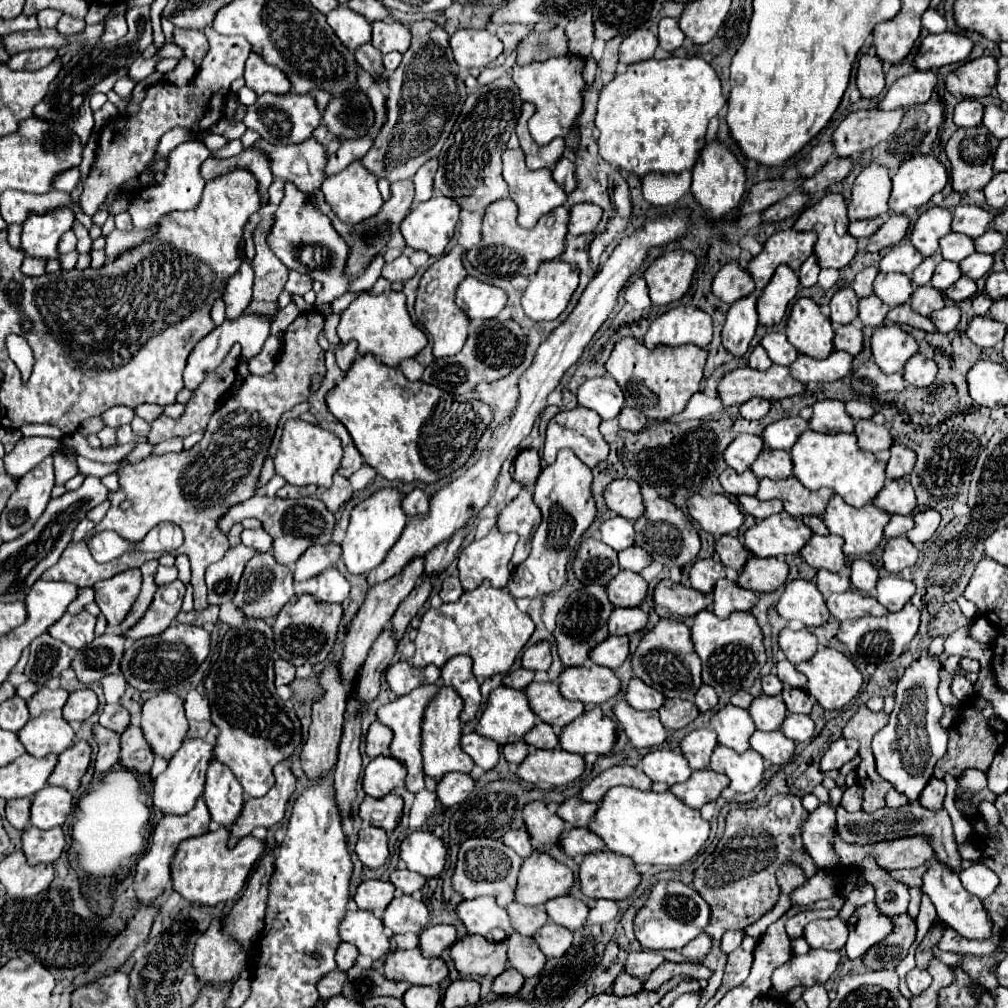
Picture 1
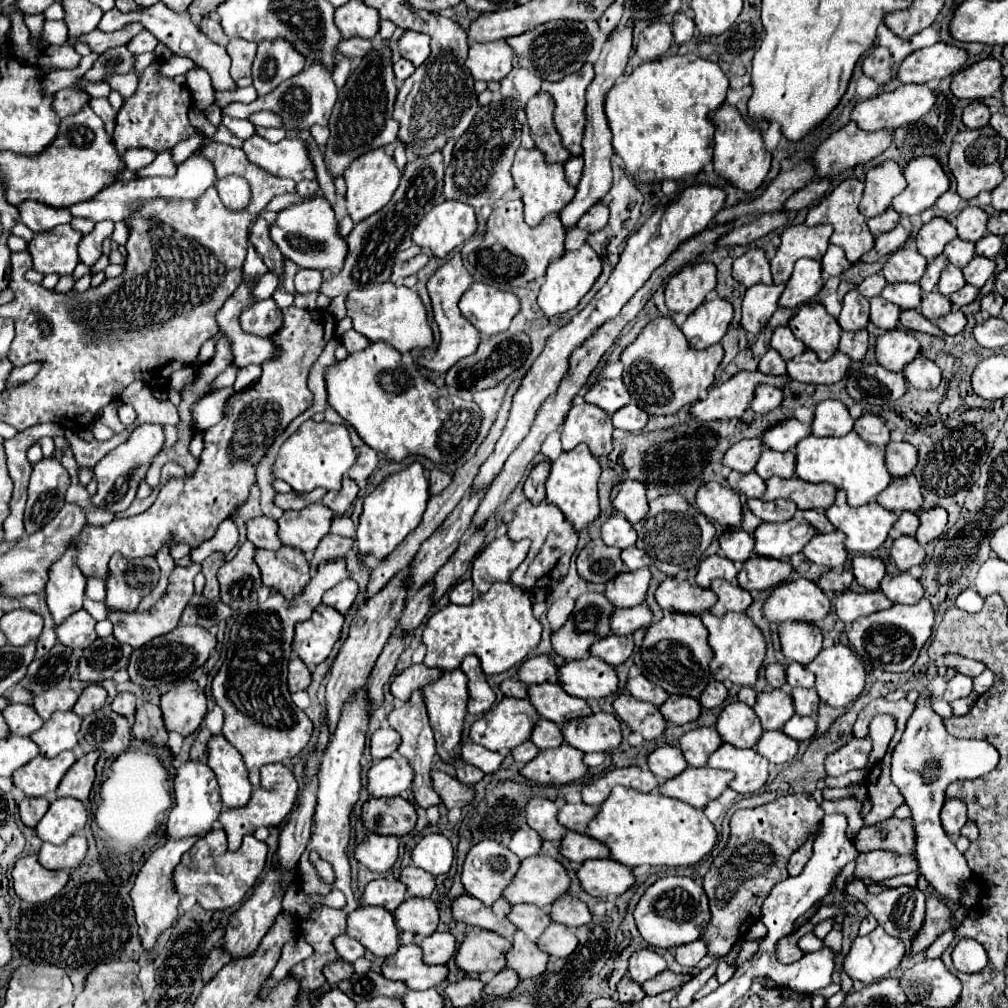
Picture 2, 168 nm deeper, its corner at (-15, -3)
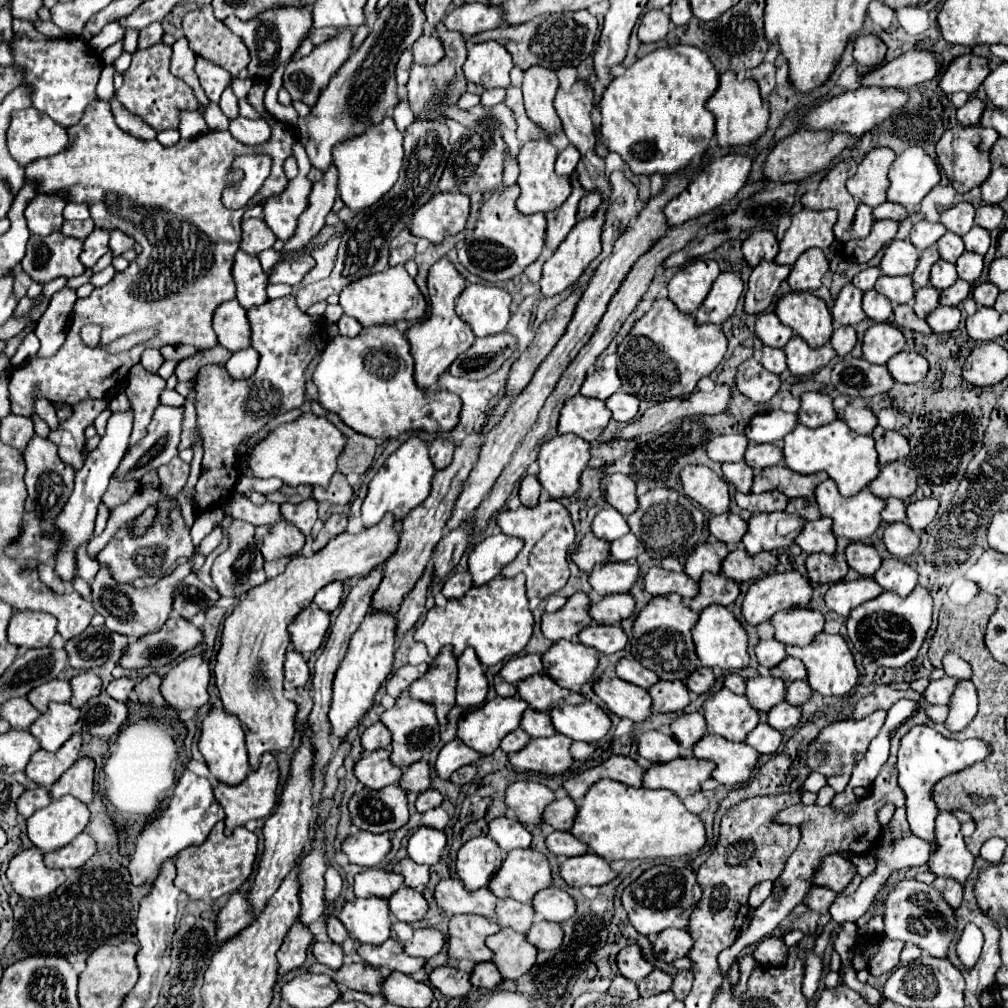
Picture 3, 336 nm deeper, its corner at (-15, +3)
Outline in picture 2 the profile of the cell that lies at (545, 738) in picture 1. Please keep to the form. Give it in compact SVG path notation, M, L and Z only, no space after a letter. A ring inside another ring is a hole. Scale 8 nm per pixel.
M538 718L530 740L532 740L540 750L544 750L544 748L556 748L556 746L564 744L562 734L560 734L560 726L554 724L554 722L550 722L550 720L546 720L546 718Z

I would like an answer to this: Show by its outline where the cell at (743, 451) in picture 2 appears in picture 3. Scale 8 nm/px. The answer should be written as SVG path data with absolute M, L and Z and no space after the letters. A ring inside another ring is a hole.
M744 434L716 436L708 444L708 456L716 462L742 462L748 448L748 438Z

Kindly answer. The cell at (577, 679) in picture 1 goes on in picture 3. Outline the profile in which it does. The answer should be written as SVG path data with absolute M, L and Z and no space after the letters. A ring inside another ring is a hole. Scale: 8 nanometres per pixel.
M560 640L542 656L546 674L562 688L574 688L590 682L598 668L598 652L584 644Z

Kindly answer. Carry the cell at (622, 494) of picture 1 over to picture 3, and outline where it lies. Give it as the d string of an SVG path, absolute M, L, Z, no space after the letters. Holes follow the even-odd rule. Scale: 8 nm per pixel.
M624 474L606 476L606 502L614 506L624 516L636 512L638 498L636 498L636 482Z

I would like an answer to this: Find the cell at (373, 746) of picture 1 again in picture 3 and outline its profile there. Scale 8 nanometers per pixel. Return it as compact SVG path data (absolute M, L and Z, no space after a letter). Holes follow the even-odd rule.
M376 722L370 728L364 730L362 734L362 748L366 752L378 750L378 748L388 748L392 744L392 734L388 728L384 728L384 724Z

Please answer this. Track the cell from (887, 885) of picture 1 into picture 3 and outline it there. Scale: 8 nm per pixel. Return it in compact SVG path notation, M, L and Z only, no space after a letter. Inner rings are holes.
M902 880L892 886L882 902L884 906L884 936L890 940L902 940L904 944L914 944L936 958L946 958L946 950L954 940L954 916L952 908L944 904L942 896L918 880Z

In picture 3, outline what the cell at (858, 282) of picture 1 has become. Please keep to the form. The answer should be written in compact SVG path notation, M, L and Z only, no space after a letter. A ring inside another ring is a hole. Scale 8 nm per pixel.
M866 268L866 270L862 270L860 274L856 274L852 282L854 282L862 292L868 292L868 290L874 288L874 284L876 284L876 280L878 280L880 276L882 276L880 268Z

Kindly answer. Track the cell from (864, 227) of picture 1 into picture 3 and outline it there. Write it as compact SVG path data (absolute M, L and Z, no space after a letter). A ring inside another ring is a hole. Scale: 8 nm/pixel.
M884 202L884 204L880 204L880 206L876 206L872 210L872 216L874 216L874 220L896 220L896 222L902 222L908 216L908 212L900 204Z

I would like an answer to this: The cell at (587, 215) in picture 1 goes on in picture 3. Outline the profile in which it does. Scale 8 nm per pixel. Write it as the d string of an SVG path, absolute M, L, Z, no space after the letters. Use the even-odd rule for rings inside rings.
M590 192L588 196L584 196L578 206L578 220L592 216L600 208L600 204L602 204L602 196L598 192Z

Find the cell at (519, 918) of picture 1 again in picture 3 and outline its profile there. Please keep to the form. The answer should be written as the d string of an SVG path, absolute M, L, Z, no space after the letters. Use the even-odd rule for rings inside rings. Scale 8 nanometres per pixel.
M506 898L506 900L498 902L496 916L498 916L496 922L502 928L514 928L516 932L526 934L534 924L536 912L534 912L532 904L522 904L522 902L516 902L512 898Z

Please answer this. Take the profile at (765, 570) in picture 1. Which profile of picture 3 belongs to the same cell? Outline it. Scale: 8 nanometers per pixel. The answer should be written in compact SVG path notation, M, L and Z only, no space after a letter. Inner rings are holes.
M736 548L726 556L722 572L736 582L748 582L748 580L760 580L762 576L774 572L776 566L778 558L770 552L760 552L750 556L744 548Z

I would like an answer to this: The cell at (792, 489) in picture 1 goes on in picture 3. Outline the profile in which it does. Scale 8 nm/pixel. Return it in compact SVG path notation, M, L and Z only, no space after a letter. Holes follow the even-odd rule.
M772 466L772 468L764 468L762 472L758 472L754 476L752 492L760 494L760 492L778 490L778 492L786 494L790 500L794 500L794 498L806 498L806 496L814 496L816 488L824 480L828 480L826 472L798 474L798 472L792 472L786 466Z

